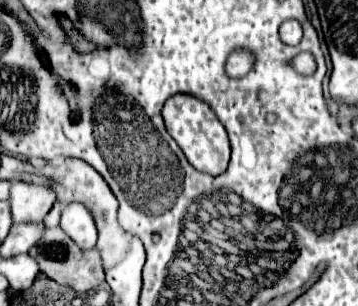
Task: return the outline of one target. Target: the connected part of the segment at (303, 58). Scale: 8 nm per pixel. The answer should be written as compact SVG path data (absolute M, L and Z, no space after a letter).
M308 52L301 53L293 58L291 66L297 68L299 72L303 72L303 74L309 74L309 72L315 72L316 70L316 62Z

